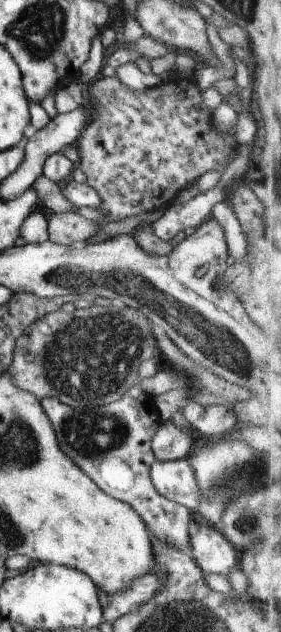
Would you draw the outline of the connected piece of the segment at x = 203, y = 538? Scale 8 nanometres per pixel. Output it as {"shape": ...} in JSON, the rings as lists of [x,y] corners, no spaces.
{"shape":[[[208,523],[198,524],[194,535],[189,535],[189,555],[195,561],[196,566],[201,570],[203,575],[223,575],[232,572],[238,568],[238,552],[220,533],[218,526],[209,525]]]}

